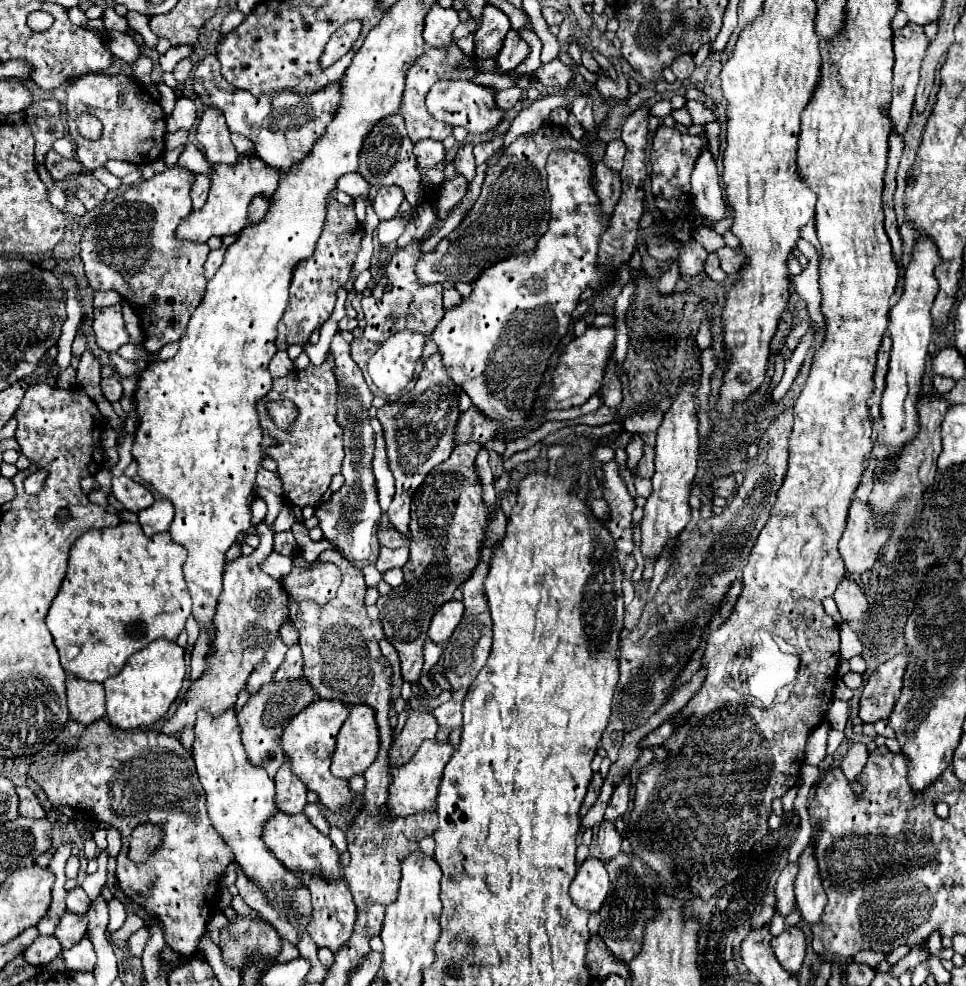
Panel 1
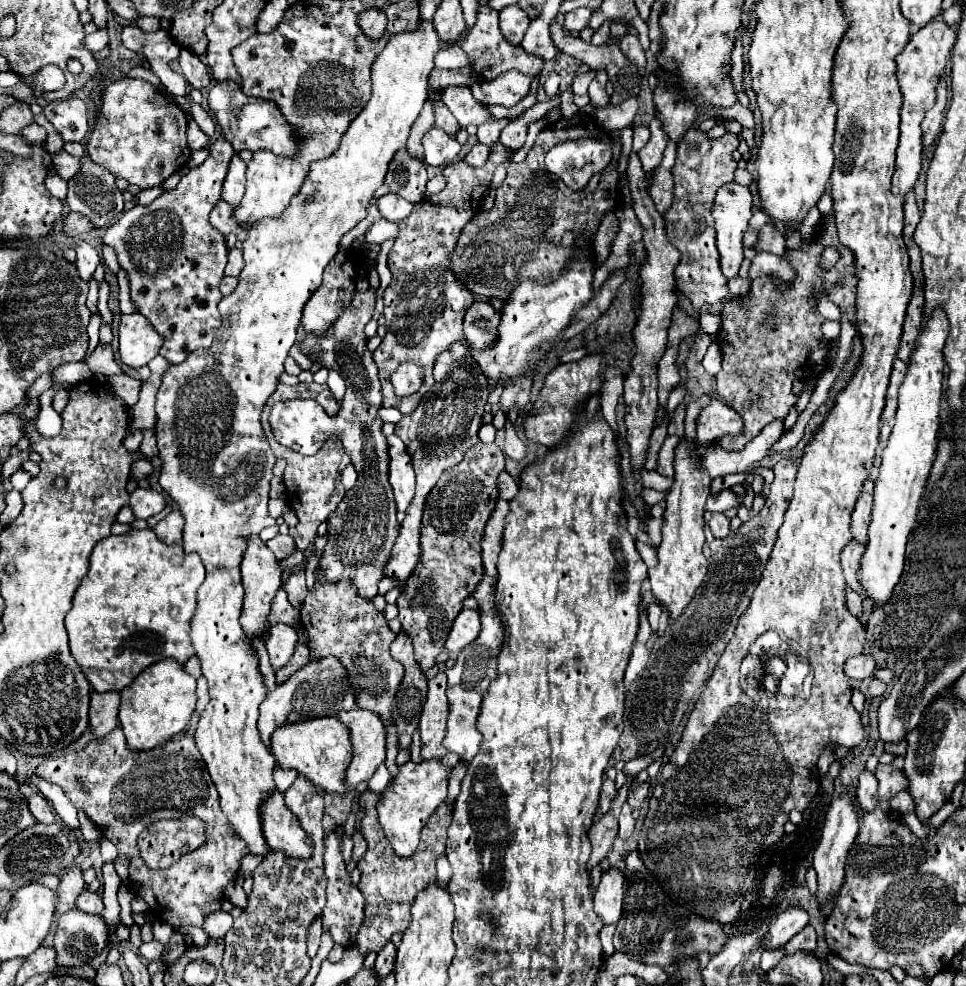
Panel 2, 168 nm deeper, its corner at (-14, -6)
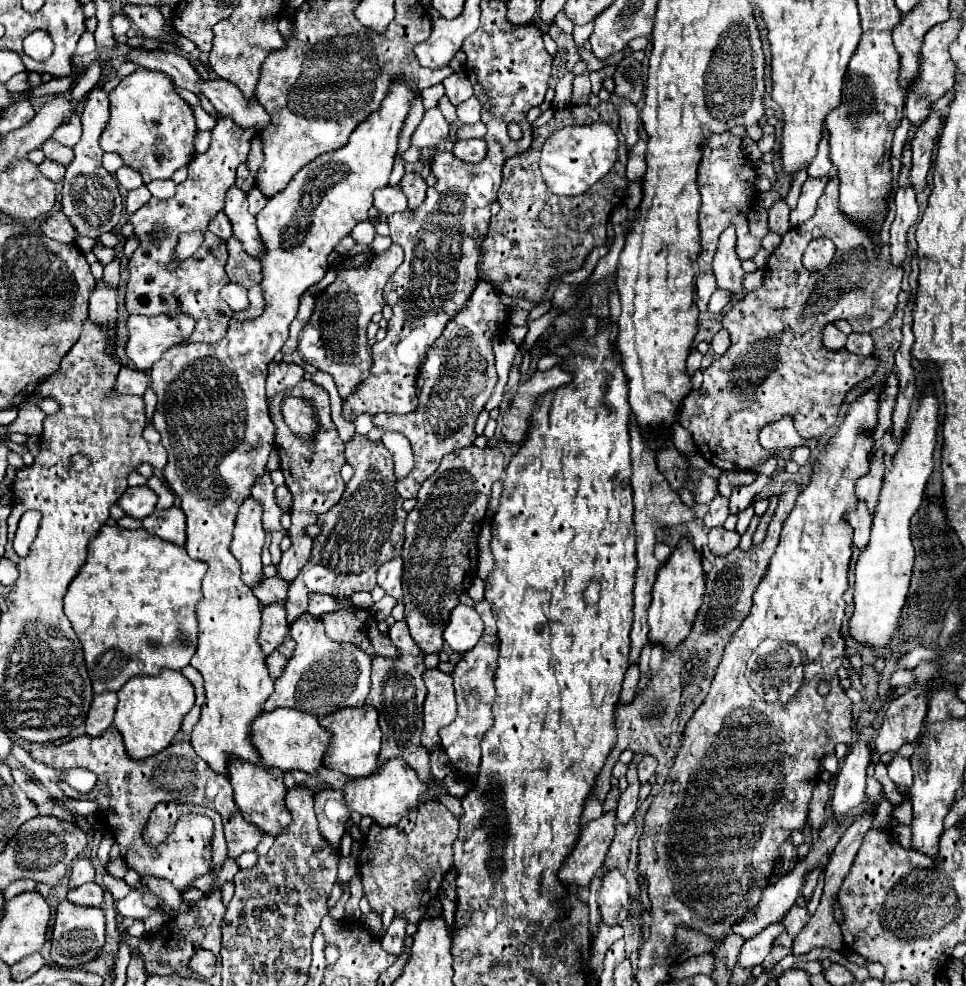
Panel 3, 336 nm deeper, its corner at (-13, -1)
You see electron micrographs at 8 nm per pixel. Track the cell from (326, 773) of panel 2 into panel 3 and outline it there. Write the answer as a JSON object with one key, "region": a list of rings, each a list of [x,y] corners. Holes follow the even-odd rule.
{"region":[[[277,709],[271,713],[263,713],[261,717],[255,719],[251,741],[261,753],[261,763],[265,767],[275,767],[281,771],[299,769],[317,775],[319,769],[323,767],[325,751],[329,751],[331,737],[333,735],[329,735],[329,731],[325,731],[325,727],[319,725],[317,717],[295,709]]]}

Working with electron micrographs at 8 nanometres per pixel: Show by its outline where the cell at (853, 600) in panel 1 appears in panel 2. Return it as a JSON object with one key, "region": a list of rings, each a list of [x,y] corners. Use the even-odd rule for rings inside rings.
{"region":[[[852,540],[844,550],[842,550],[842,570],[844,570],[844,578],[846,578],[846,584],[850,588],[854,588],[860,596],[864,596],[858,588],[858,580],[856,580],[856,572],[858,572],[858,560],[864,552],[864,544],[860,544],[858,540]]]}

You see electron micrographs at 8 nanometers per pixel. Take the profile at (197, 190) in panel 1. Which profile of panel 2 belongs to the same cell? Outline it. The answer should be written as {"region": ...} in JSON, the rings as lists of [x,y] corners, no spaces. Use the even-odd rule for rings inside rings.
{"region":[[[220,200],[220,202],[214,206],[214,210],[212,210],[212,214],[210,214],[210,224],[212,224],[212,228],[216,228],[216,230],[218,230],[220,234],[224,234],[224,236],[234,233],[238,240],[243,242],[246,239],[247,232],[236,224],[236,220],[234,220],[234,216],[232,216],[230,204],[226,204],[224,200]]]}

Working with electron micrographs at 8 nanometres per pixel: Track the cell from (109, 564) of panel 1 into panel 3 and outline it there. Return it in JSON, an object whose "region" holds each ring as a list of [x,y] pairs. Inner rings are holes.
{"region":[[[105,525],[89,543],[87,563],[65,595],[65,615],[77,633],[95,693],[119,691],[135,675],[157,675],[161,669],[181,671],[197,649],[195,605],[201,599],[201,579],[207,567],[191,559],[183,547],[153,537],[145,529]]]}

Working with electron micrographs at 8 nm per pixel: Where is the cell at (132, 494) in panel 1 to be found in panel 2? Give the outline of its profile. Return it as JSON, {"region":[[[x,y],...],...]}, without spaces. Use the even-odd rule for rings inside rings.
{"region":[[[136,488],[130,494],[130,508],[132,508],[136,518],[146,520],[146,518],[162,512],[164,506],[166,506],[164,496],[152,488]]]}

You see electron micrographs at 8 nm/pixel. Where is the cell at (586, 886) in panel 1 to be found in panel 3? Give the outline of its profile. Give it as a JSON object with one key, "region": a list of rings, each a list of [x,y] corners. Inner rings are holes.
{"region":[[[607,871],[599,889],[599,913],[607,925],[621,925],[629,911],[629,883],[621,871]]]}

